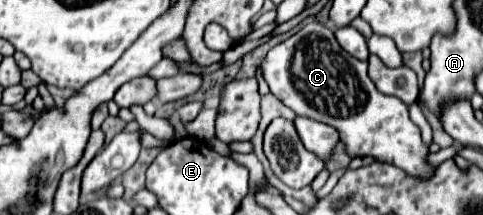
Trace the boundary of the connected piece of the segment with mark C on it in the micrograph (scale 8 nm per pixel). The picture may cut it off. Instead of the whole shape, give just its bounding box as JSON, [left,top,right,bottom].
[261,21,431,177]

